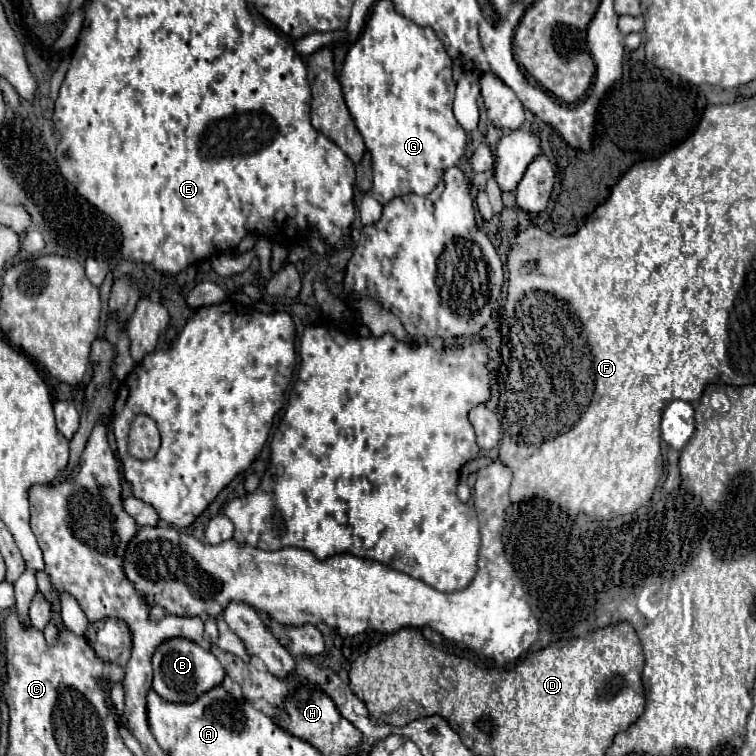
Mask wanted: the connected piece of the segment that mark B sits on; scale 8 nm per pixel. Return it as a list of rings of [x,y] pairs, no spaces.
[[[168,639],[168,641],[164,641],[158,647],[156,655],[152,657],[152,667],[154,667],[154,691],[170,703],[194,703],[206,691],[222,685],[222,679],[224,679],[224,669],[220,665],[220,661],[210,651],[202,649],[200,645],[188,643],[188,639]]]

